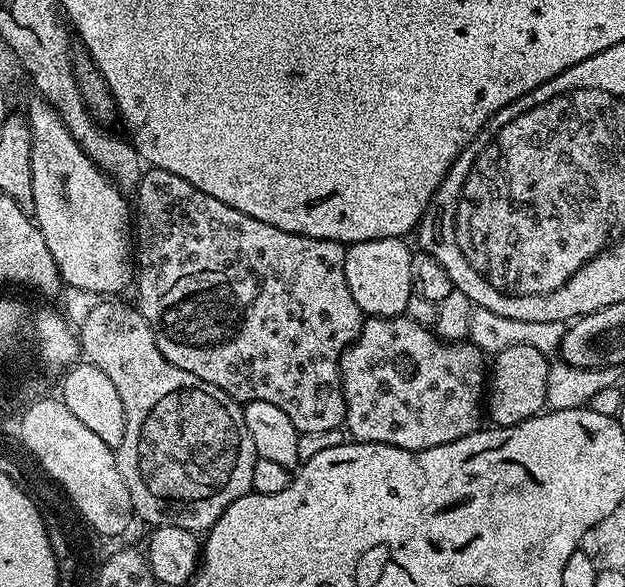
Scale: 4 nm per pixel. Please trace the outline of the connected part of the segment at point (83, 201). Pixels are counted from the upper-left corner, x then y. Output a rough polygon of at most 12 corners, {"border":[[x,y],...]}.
{"border":[[34,98],[32,216],[63,285],[136,276],[132,208]]}

